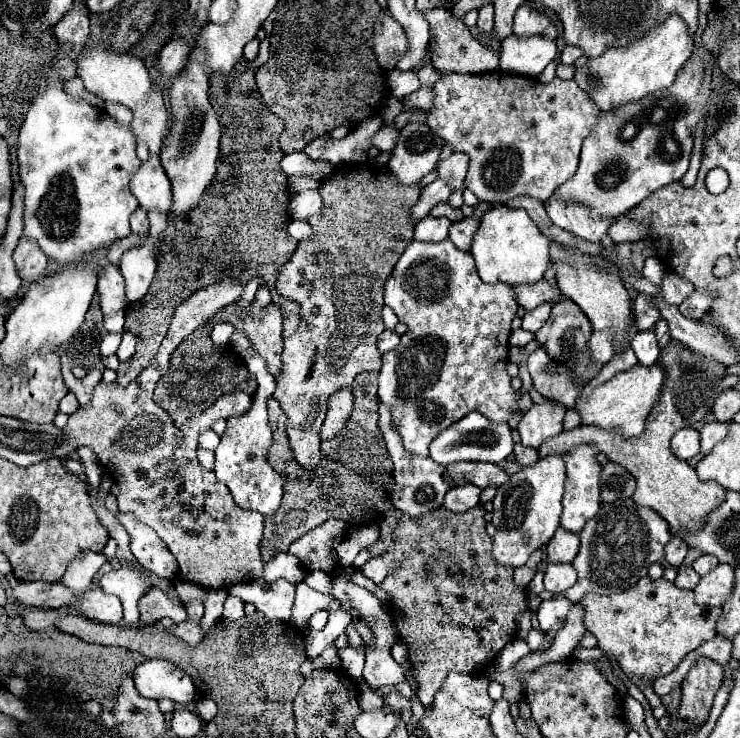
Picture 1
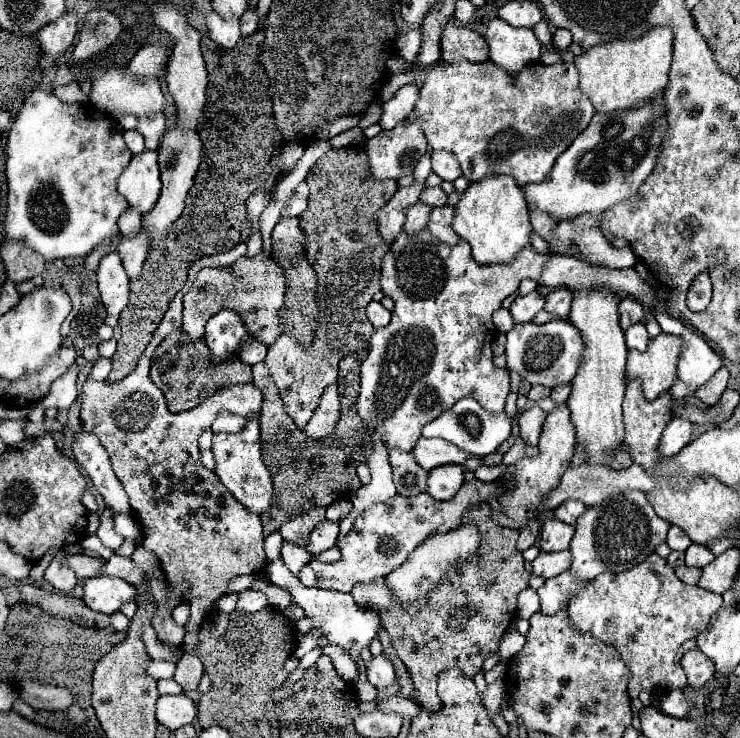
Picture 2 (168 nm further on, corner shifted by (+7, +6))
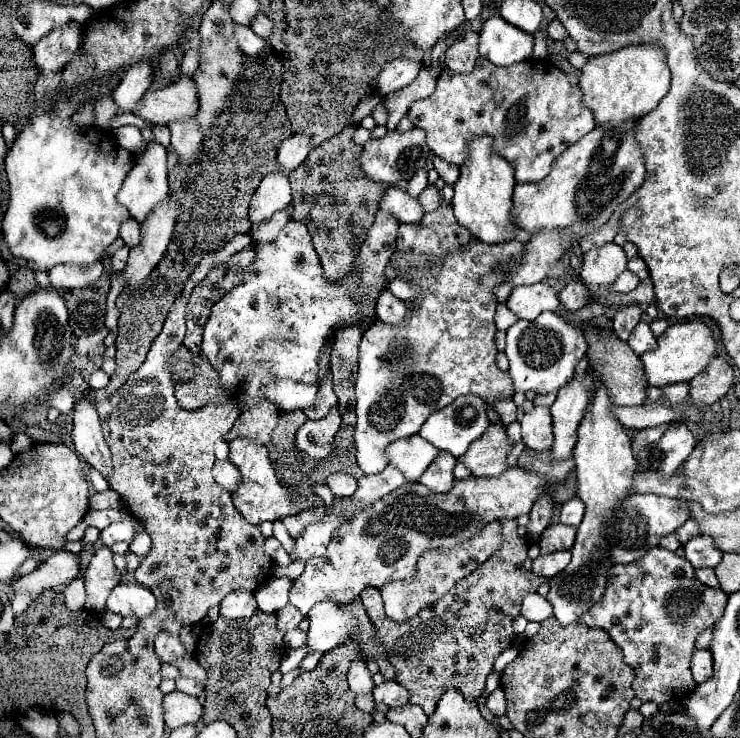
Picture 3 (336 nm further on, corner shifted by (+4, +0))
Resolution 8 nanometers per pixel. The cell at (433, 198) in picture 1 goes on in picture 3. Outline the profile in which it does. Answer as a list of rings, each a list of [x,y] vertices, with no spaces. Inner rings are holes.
[[[382,211],[376,213],[376,219],[366,233],[364,247],[360,247],[358,251],[358,261],[354,261],[354,269],[340,281],[328,281],[324,277],[324,269],[318,259],[318,253],[314,251],[310,233],[306,225],[300,221],[290,219],[284,225],[284,229],[280,231],[276,239],[276,245],[278,241],[282,241],[282,247],[276,247],[276,251],[272,251],[272,243],[256,245],[258,261],[254,257],[254,263],[248,265],[244,281],[236,285],[232,291],[228,291],[218,303],[214,303],[214,307],[210,309],[210,317],[204,325],[202,353],[208,357],[210,365],[218,371],[220,385],[228,389],[228,397],[224,401],[235,399],[234,393],[246,401],[244,411],[240,413],[234,427],[224,437],[226,441],[232,441],[236,437],[246,437],[246,439],[266,445],[282,413],[280,409],[276,409],[276,403],[268,401],[262,395],[262,389],[270,381],[278,381],[278,379],[292,379],[298,383],[314,385],[318,381],[318,355],[322,353],[328,339],[336,337],[336,333],[346,327],[360,327],[364,333],[372,325],[372,321],[362,321],[362,309],[364,305],[374,305],[372,295],[378,293],[378,289],[388,285],[384,267],[392,257],[392,249],[394,249],[396,235],[398,235],[398,225],[400,223],[392,215],[382,213]]]

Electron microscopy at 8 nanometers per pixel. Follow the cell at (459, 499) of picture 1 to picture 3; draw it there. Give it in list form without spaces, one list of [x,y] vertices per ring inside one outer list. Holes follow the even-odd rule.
[[[438,451],[436,461],[432,461],[432,465],[428,465],[428,469],[424,471],[424,475],[418,479],[422,485],[426,485],[428,489],[432,489],[434,493],[446,493],[452,489],[454,485],[454,465],[456,465],[456,457]]]

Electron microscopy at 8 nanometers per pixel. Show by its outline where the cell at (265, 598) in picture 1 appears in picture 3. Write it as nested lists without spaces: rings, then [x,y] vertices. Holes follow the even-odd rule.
[[[236,591],[236,593],[228,593],[228,597],[224,597],[224,601],[220,603],[220,617],[224,619],[252,617],[254,609],[256,609],[254,595],[246,591]]]

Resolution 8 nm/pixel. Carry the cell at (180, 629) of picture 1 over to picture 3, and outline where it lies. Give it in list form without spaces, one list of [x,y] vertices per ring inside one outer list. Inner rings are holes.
[[[162,631],[158,637],[156,637],[156,643],[154,643],[154,651],[158,655],[158,659],[162,663],[172,663],[176,659],[182,659],[186,649],[182,645],[182,641],[174,635],[168,635],[166,631]]]

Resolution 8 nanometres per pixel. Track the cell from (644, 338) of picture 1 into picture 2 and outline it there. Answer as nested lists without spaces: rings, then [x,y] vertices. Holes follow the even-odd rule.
[[[635,323],[633,327],[629,327],[625,331],[625,339],[627,339],[627,347],[629,349],[637,349],[637,351],[643,353],[647,349],[647,341],[649,341],[645,325],[643,323]]]

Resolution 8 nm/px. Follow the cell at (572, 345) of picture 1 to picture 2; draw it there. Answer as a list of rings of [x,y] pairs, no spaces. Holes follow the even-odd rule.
[[[561,287],[561,289],[555,289],[547,295],[545,299],[545,311],[555,315],[557,319],[563,319],[563,321],[569,321],[569,305],[571,305],[571,299],[573,299],[573,291],[567,289],[567,287]]]

